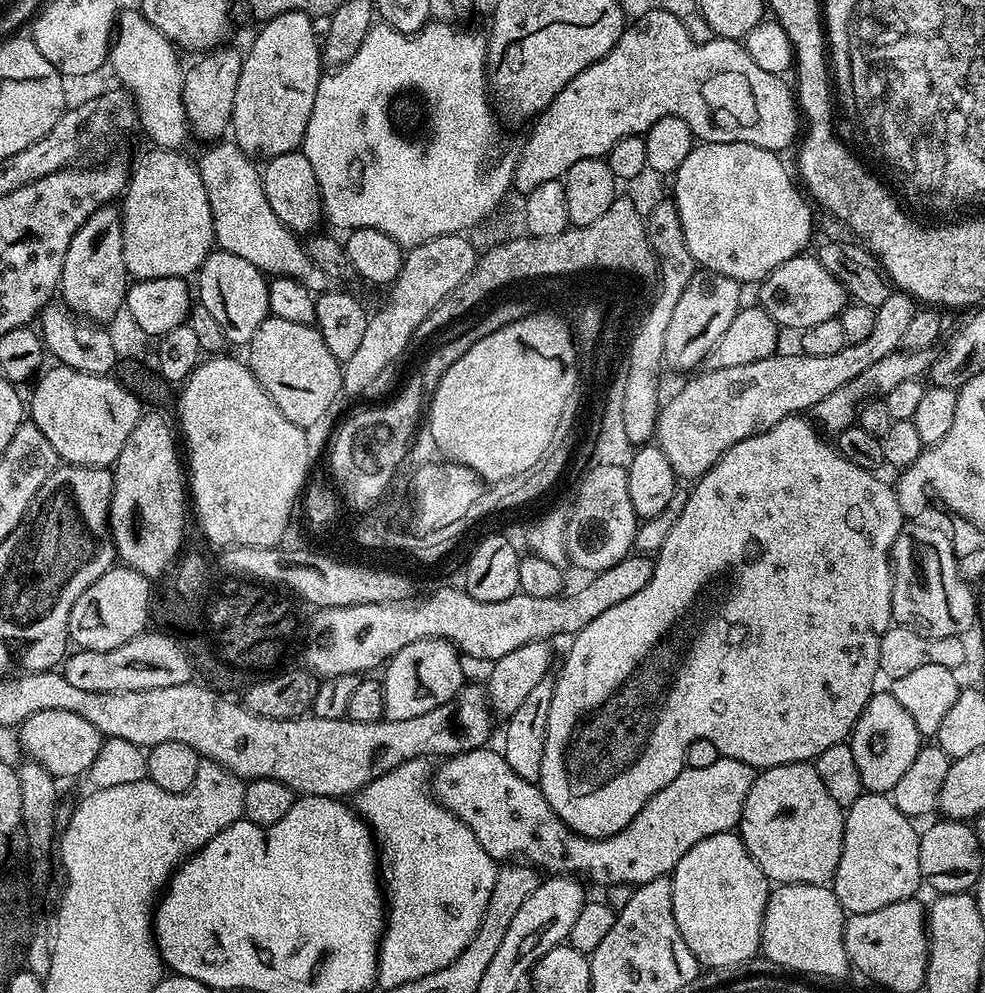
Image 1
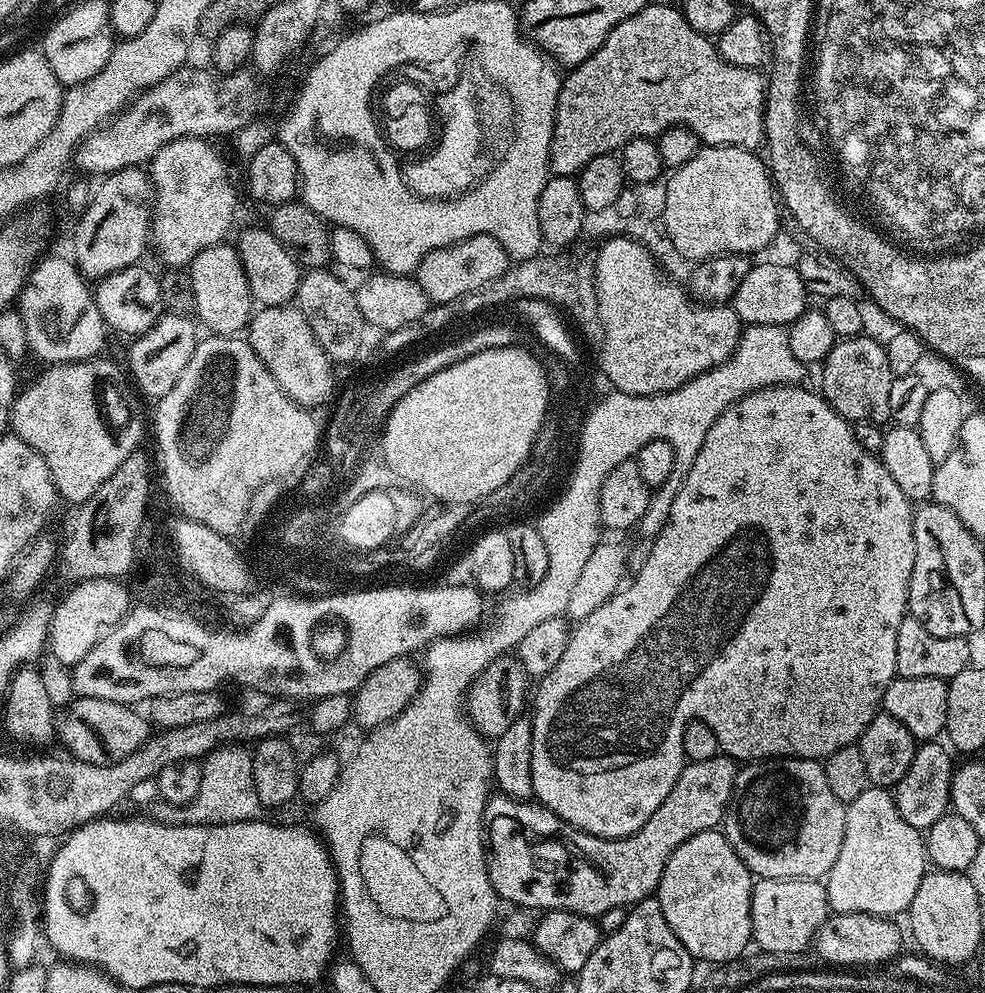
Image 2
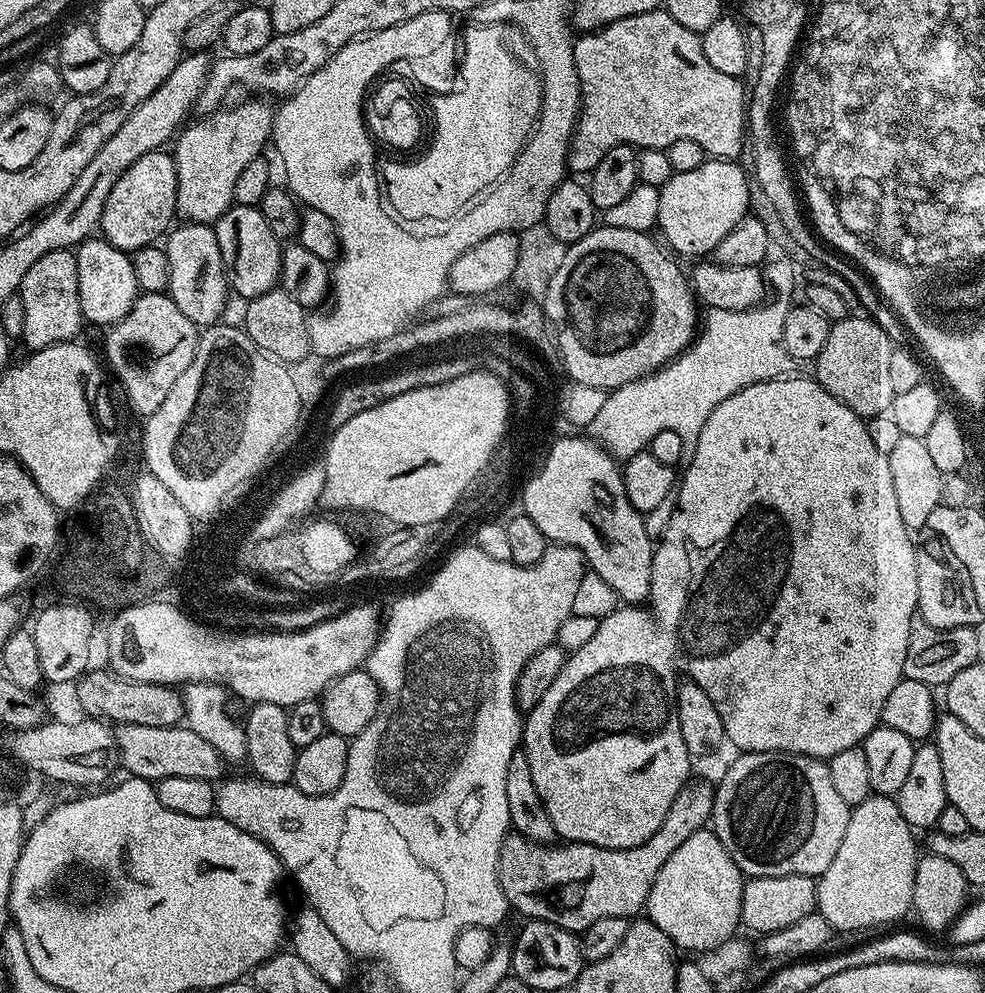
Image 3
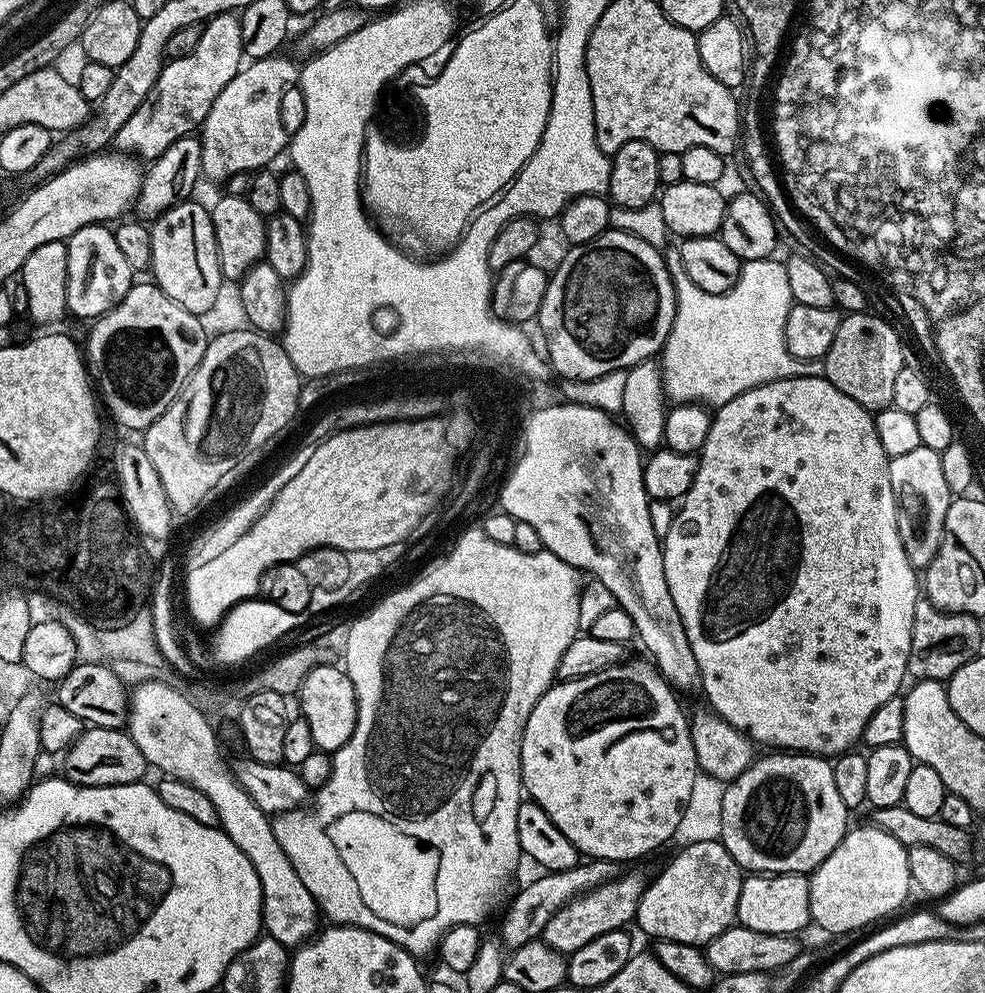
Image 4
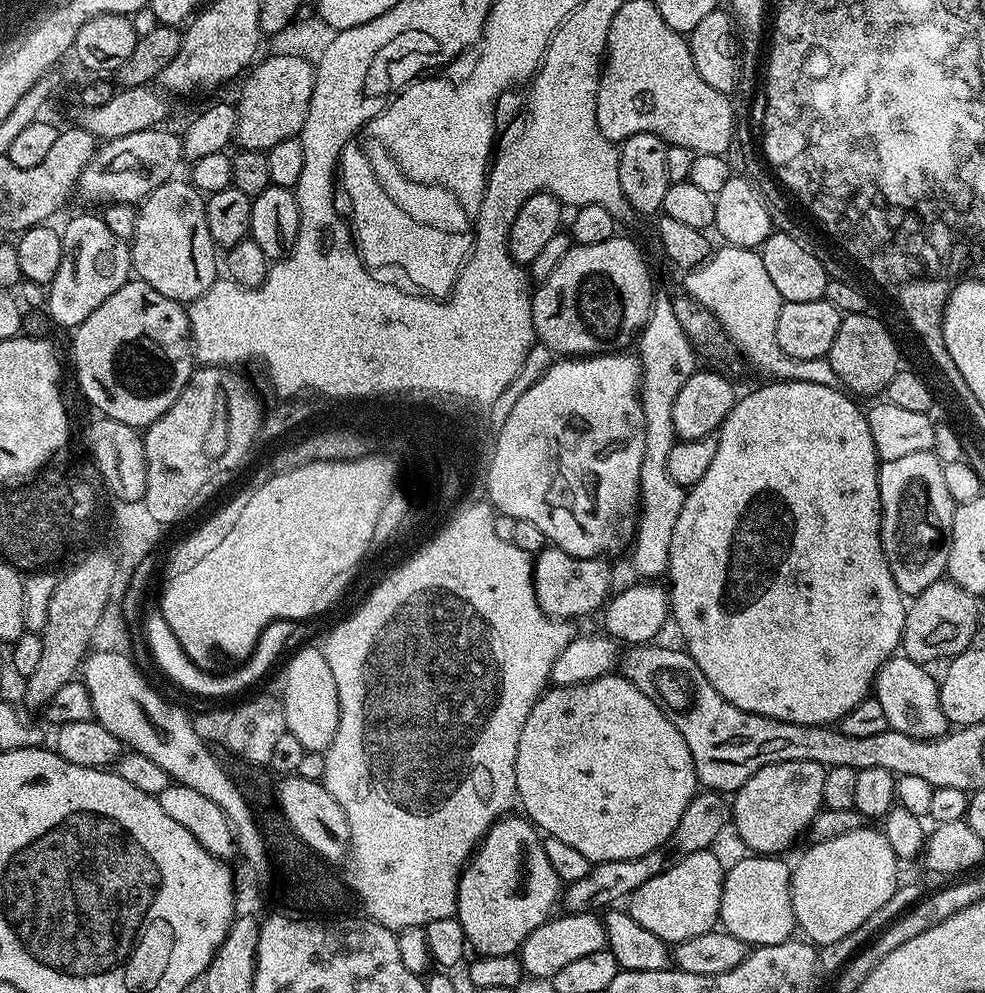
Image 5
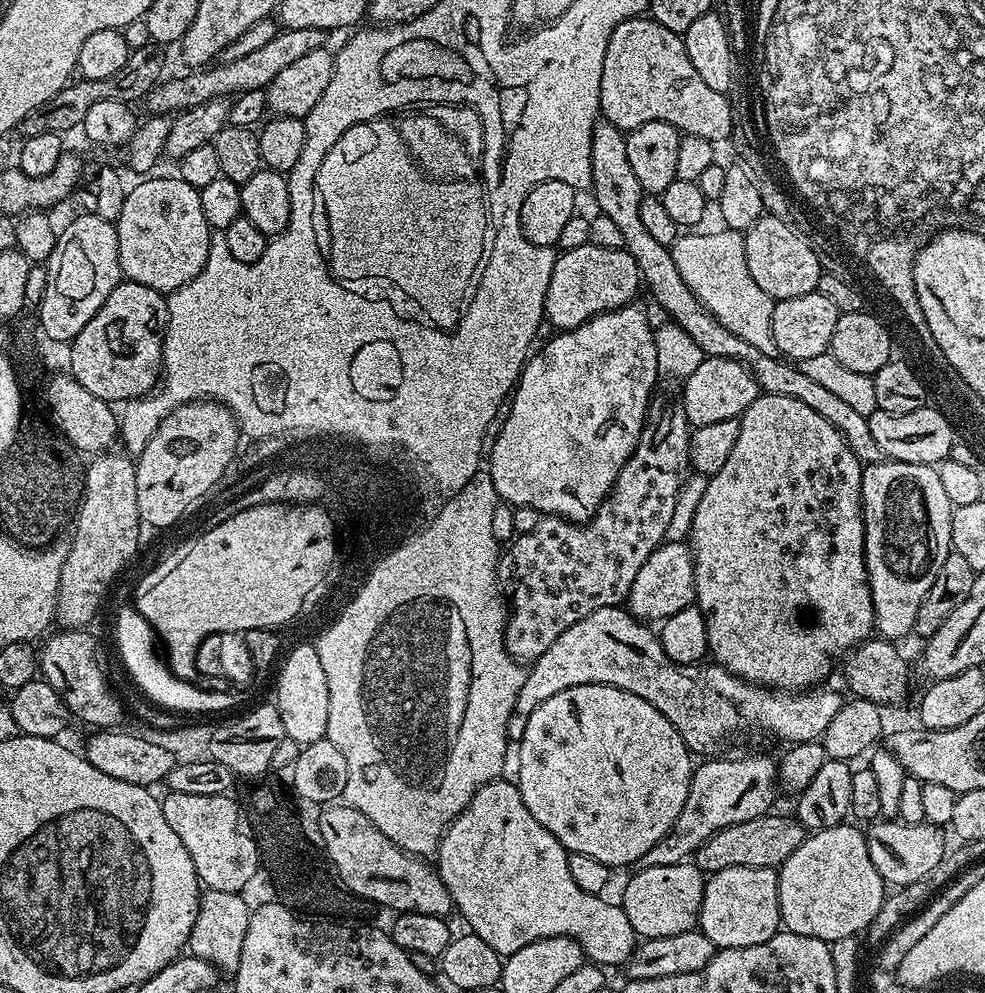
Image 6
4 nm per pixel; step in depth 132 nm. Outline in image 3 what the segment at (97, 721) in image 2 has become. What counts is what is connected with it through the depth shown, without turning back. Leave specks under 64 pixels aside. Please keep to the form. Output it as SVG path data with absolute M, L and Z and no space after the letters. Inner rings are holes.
M121 724L115 729L116 751L119 763L129 777L155 782L162 778L202 778L213 782L221 779L220 771L226 768L218 750L187 726L163 728Z

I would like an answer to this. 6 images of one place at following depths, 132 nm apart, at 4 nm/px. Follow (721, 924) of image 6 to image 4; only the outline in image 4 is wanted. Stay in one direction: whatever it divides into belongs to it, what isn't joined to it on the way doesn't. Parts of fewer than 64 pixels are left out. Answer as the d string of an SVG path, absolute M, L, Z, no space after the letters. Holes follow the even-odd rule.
M799 872L745 875L740 882L736 920L742 927L759 930L762 934L800 934L812 919L808 882L809 877Z

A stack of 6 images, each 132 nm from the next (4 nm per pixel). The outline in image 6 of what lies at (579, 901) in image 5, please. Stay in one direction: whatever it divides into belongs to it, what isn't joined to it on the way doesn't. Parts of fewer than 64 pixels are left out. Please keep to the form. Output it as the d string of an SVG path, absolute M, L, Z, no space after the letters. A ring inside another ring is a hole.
M768 756L720 759L724 758L707 759L693 769L690 794L686 794L686 806L682 806L682 814L674 818L674 826L670 826L666 835L657 844L650 846L646 854L642 854L638 862L640 868L685 863L695 857L696 851L711 836L718 834L718 830L767 815L771 811L770 806L778 789L777 761L772 761Z

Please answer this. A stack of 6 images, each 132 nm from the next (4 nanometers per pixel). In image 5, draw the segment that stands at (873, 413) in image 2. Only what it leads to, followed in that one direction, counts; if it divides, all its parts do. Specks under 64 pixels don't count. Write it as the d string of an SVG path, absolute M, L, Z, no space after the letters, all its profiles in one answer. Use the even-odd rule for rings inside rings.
M862 312L851 313L841 319L834 346L830 346L826 359L834 374L838 374L840 384L857 397L876 396L879 392L881 395L887 389L890 378L894 378L901 367L896 340L888 333L887 326L875 320L872 314Z

